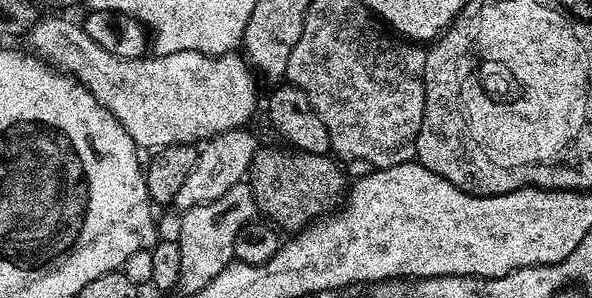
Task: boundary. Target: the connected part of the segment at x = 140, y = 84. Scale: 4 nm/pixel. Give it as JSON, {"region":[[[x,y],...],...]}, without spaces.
{"region":[[[46,17],[43,21],[38,21],[29,26],[28,38],[30,37],[30,45],[28,45],[29,52],[33,53],[47,65],[53,69],[57,69],[79,81],[84,88],[99,101],[105,109],[108,110],[114,118],[119,121],[128,131],[128,135],[132,135],[134,144],[138,146],[139,150],[149,151],[163,149],[165,145],[194,145],[195,143],[205,143],[210,138],[220,135],[224,131],[232,131],[233,129],[245,126],[246,120],[254,113],[254,108],[259,108],[260,97],[258,101],[258,85],[256,74],[250,68],[245,56],[239,55],[237,52],[231,51],[228,53],[221,53],[219,57],[209,57],[207,53],[197,53],[196,51],[176,51],[172,55],[164,55],[159,57],[157,55],[143,55],[140,57],[121,57],[120,55],[112,55],[112,51],[104,51],[104,47],[100,47],[100,43],[92,43],[92,39],[88,39],[85,28],[81,24],[73,25],[70,21],[65,21],[62,17]]]}

